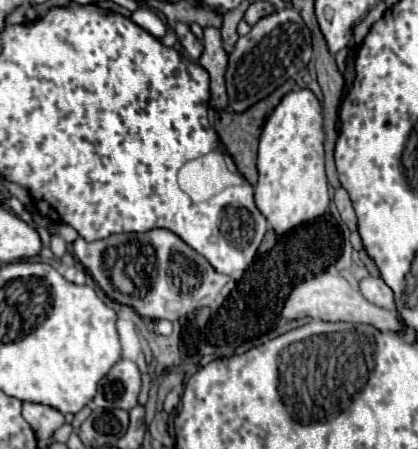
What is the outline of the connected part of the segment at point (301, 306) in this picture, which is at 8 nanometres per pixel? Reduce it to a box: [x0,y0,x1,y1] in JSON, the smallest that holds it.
[283,273,399,331]

